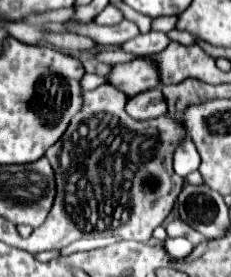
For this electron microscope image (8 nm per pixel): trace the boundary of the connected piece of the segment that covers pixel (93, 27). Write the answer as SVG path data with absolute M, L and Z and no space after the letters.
M122 20L116 26L98 26L94 22L88 24L72 24L70 32L90 36L98 44L110 44L110 46L122 46L122 42L128 42L138 34L138 26L134 22Z

